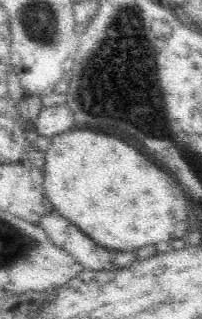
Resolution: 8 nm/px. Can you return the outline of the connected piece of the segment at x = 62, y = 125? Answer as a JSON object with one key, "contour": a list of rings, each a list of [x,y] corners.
{"contour":[[[61,103],[57,106],[42,108],[33,130],[41,136],[51,138],[75,128],[76,122],[73,113],[67,104]]]}

